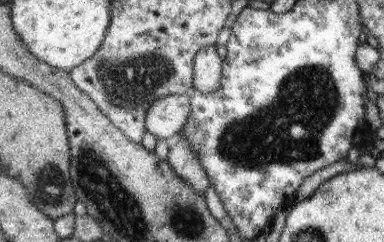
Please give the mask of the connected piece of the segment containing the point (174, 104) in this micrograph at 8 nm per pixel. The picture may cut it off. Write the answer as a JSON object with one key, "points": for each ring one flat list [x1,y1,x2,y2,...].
{"points":[[169,95,156,100,148,107,147,131,158,139,172,141,183,132,191,110,190,97,185,95]]}

